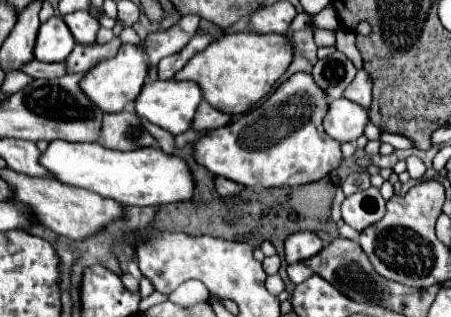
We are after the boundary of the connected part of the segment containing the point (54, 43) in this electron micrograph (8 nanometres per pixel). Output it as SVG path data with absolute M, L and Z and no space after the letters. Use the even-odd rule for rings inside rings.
M52 17L40 25L34 45L34 59L40 59L44 63L64 61L74 49L74 45L76 41L72 39L66 23L60 17Z

